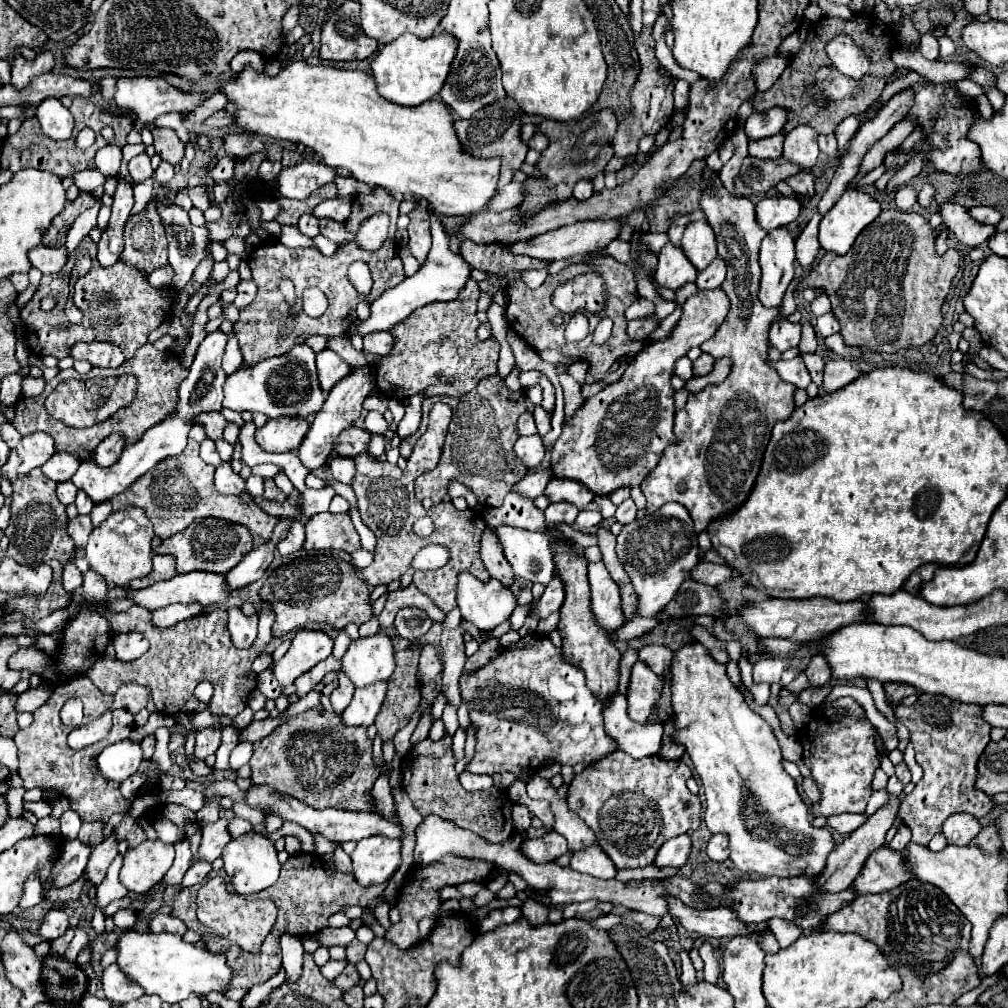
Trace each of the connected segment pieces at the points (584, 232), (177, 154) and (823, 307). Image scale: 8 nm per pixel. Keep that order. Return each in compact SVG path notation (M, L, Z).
M614 219L606 223L586 221L586 223L574 223L572 227L562 227L558 231L548 231L546 235L538 235L530 241L518 241L510 247L510 251L516 255L528 255L542 261L556 261L556 259L568 259L570 255L576 255L576 253L588 253L596 247L606 247L612 239L618 237L618 233L620 233L620 225Z
M166 127L154 129L152 135L154 135L156 153L164 161L168 161L172 165L178 165L182 161L182 157L184 157L184 143L178 139L178 135L174 133L174 129L166 129Z
M826 292L811 302L811 310L817 317L831 311L831 303Z

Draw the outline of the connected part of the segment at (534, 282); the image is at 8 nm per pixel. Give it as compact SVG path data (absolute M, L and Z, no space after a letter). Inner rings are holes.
M551 262L546 263L546 267L542 267L542 269L534 269L534 271L522 271L522 281L524 281L526 285L530 285L530 287L540 287L540 285L544 283L546 275L548 275L550 264Z

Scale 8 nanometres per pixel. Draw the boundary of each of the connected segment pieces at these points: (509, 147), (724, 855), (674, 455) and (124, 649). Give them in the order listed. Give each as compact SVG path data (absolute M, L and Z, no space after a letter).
M504 97L500 101L494 101L486 107L482 107L474 117L458 119L454 123L458 139L460 139L466 153L472 153L476 157L500 157L502 159L498 189L512 181L514 173L522 167L526 153L530 149L520 137L520 127L522 127L520 115L522 115L522 109L516 105L516 101L512 97Z
M718 833L718 835L712 835L712 839L708 841L708 857L714 861L714 863L722 863L730 857L730 847L728 847L728 839L726 835Z
M710 169L704 171L704 179L712 181L714 189L702 193L700 205L716 233L718 255L728 267L726 281L720 289L730 299L730 311L716 335L700 349L714 359L730 357L734 365L732 373L720 385L704 387L700 393L688 397L684 409L676 413L674 423L680 445L668 447L658 467L640 485L648 501L648 513L668 501L676 501L688 509L696 533L706 531L714 519L734 513L748 499L762 467L770 429L776 421L786 421L794 411L792 395L796 389L790 387L790 383L782 383L778 373L766 363L768 327L778 315L778 309L770 311L758 303L758 249L766 231L756 221L754 203L744 197L732 197Z
M120 633L114 637L114 651L120 661L134 661L148 651L148 639L142 633Z

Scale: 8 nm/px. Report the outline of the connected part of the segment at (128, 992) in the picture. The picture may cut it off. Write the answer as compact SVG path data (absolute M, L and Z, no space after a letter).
M116 963L104 969L102 985L104 985L106 999L116 1001L116 1003L128 1003L128 1001L144 995L142 987L138 983L134 983L132 979L128 979L128 975Z

